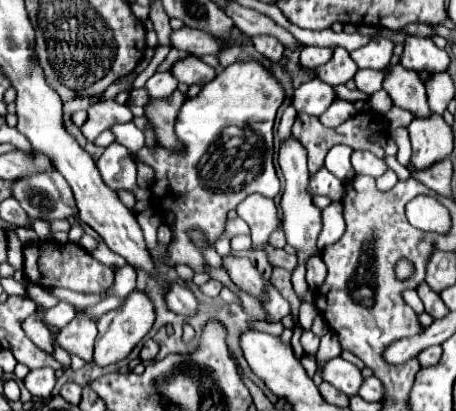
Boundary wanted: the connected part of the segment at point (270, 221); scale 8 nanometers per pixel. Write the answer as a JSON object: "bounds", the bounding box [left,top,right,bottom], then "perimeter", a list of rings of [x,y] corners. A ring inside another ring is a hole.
{"bounds":[236,194,282,249],"perimeter":[[[250,194],[242,204],[238,204],[236,212],[250,226],[252,240],[250,249],[255,249],[258,244],[268,242],[270,234],[282,226],[274,200],[264,198],[260,194]]]}

